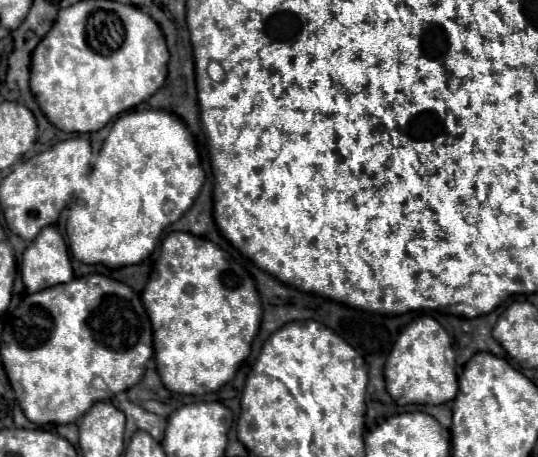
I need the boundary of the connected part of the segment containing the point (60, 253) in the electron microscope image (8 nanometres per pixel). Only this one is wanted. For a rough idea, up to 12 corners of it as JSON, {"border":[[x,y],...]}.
{"border":[[48,226],[24,252],[22,282],[38,292],[70,280],[72,264]]}

